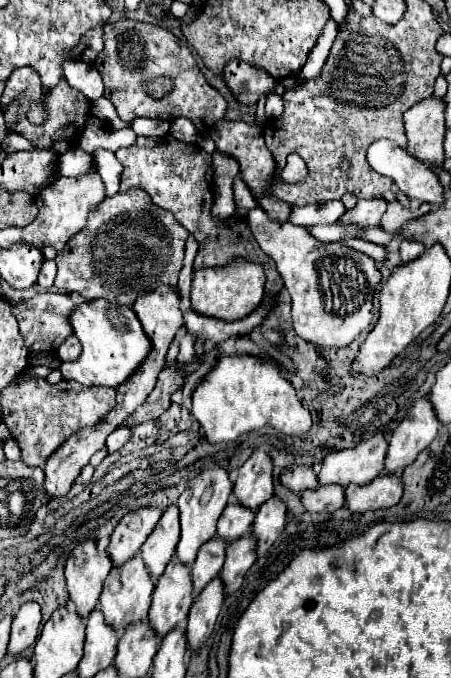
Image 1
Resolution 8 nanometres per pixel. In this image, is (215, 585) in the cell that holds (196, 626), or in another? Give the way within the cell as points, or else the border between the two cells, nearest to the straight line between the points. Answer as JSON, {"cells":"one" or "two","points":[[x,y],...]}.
{"cells":"one","points":[[196,625]]}

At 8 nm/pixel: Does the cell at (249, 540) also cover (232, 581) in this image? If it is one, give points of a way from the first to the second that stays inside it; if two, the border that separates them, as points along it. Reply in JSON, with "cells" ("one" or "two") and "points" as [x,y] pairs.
{"cells":"one","points":[[240,556],[231,580]]}

